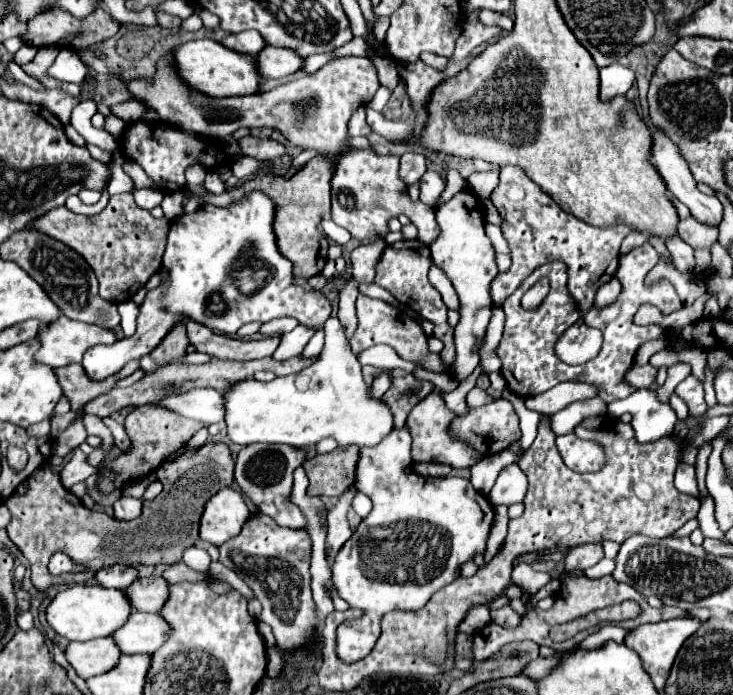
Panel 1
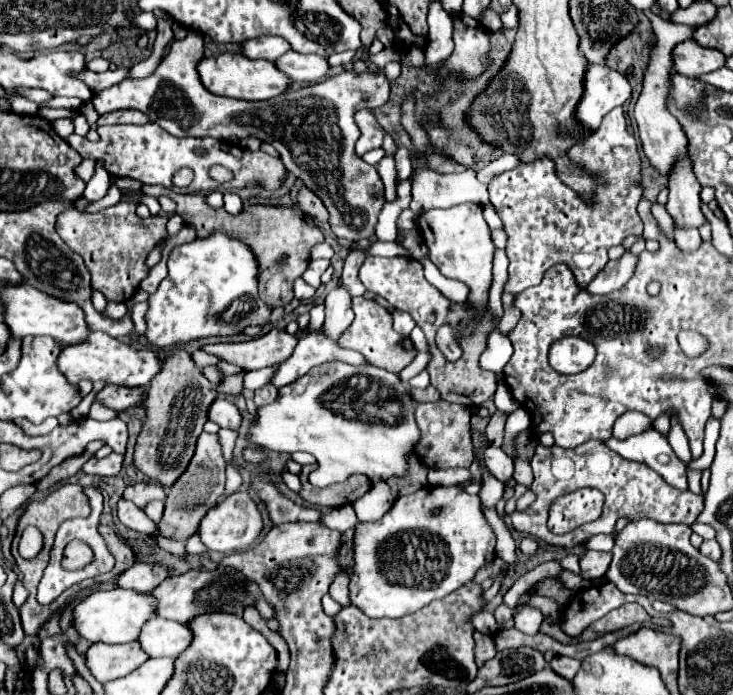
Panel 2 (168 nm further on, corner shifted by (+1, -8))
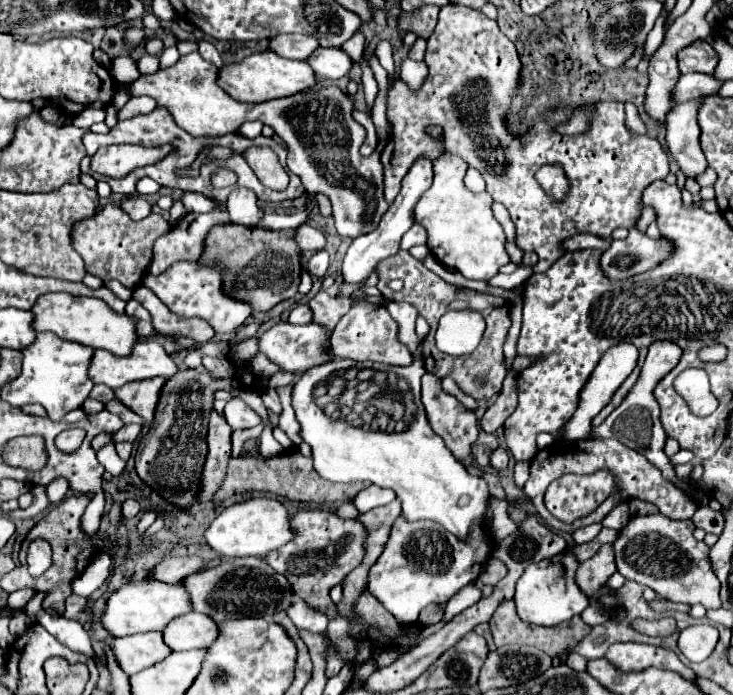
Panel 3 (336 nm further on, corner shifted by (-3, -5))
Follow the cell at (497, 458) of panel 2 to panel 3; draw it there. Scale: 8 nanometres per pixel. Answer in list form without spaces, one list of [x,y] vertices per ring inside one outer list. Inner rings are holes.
[[[497,448],[491,452],[491,458],[489,458],[489,464],[495,468],[495,470],[505,470],[507,468],[507,462],[509,462],[509,454],[505,448]]]

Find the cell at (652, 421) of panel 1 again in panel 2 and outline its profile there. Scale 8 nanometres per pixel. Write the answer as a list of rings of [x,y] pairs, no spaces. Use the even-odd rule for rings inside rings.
[[[655,427],[645,429],[643,433],[631,435],[629,439],[609,438],[605,443],[613,451],[617,451],[621,457],[629,461],[639,461],[655,469],[669,485],[673,485],[679,491],[687,489],[687,473],[685,463],[673,453],[673,449],[667,443],[667,437],[659,433]]]

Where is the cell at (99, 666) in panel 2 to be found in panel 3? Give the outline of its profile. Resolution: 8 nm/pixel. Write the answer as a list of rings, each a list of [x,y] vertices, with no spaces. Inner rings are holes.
[[[145,632],[127,638],[115,638],[113,650],[121,668],[129,676],[161,662],[163,658],[167,658],[167,654],[173,652],[163,642],[163,632]]]

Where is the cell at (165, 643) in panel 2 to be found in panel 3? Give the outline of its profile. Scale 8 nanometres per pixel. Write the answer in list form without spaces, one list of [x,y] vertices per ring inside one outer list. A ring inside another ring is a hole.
[[[199,612],[183,614],[173,622],[169,622],[167,628],[163,630],[167,646],[171,646],[175,652],[209,648],[217,636],[219,636],[217,622],[211,616]]]

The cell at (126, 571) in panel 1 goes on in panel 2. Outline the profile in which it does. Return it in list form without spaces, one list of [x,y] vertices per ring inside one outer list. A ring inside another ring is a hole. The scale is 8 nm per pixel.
[[[135,563],[121,575],[117,575],[115,585],[123,589],[133,589],[137,593],[147,593],[167,577],[167,569],[155,563]]]

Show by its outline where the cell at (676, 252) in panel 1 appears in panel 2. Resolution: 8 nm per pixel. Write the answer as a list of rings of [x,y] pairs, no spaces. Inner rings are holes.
[[[655,203],[655,205],[651,207],[651,213],[653,213],[655,221],[659,223],[659,229],[667,235],[667,239],[669,239],[669,241],[675,241],[675,239],[673,239],[673,219],[671,219],[671,215],[667,213],[667,209],[665,209],[663,205]]]

